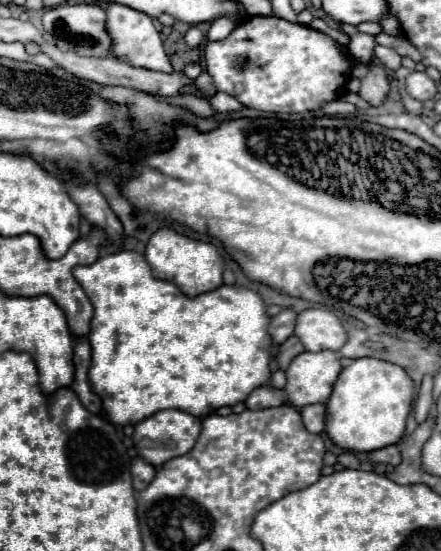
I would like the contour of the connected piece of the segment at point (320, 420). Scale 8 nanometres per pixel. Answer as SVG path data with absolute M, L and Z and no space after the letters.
M322 403L308 405L308 407L302 407L302 409L300 409L304 427L306 427L310 433L322 433L322 431L324 431L324 411L326 411L326 407L324 407Z

